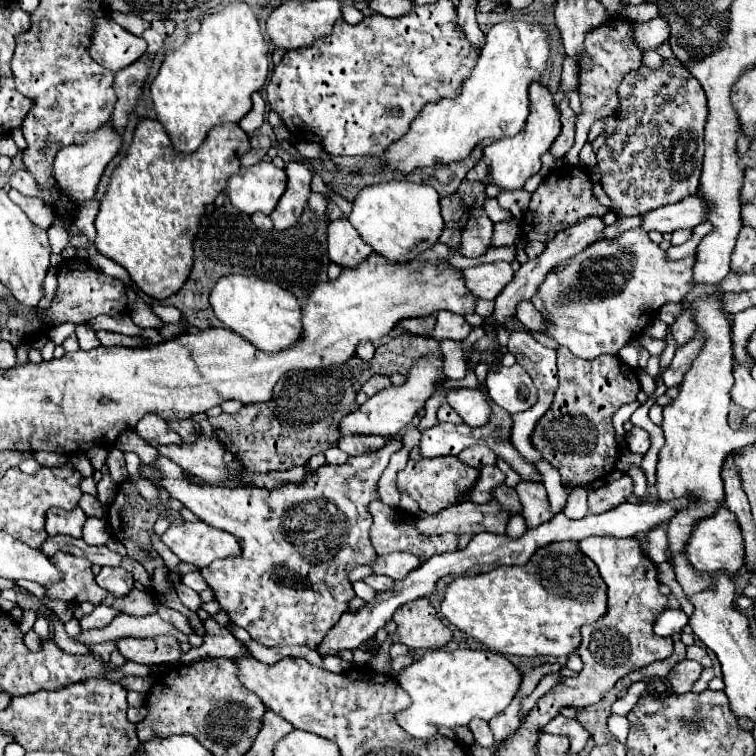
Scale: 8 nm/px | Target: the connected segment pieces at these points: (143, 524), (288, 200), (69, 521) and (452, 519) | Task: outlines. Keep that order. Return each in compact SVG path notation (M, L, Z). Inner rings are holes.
M124 481L120 487L118 487L118 495L114 499L114 503L110 505L108 509L108 523L112 527L112 533L116 539L120 539L126 549L128 549L128 555L134 557L136 561L140 561L148 573L152 573L156 567L162 567L164 561L160 559L160 555L152 549L150 545L150 529L154 527L154 521L156 517L160 515L160 509L152 503L148 503L146 499L142 499L136 491L136 487L132 485L132 481ZM146 549L146 551L144 551Z
M288 161L286 175L288 175L288 187L280 197L276 209L270 213L274 229L278 231L288 229L298 221L298 217L304 211L304 203L308 201L310 195L312 171L304 161Z
M52 507L46 513L46 531L48 535L70 535L70 537L82 537L82 527L86 523L86 515L80 507L74 507L72 511L64 511L58 507Z
M488 501L482 505L456 503L444 507L436 515L418 513L414 525L422 535L442 535L446 531L456 535L458 533L476 535L482 531L504 533L508 519L510 515L504 515L504 511L500 511L500 505L496 501Z

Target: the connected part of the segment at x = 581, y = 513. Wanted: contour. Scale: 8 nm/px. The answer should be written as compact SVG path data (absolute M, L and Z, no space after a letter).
M576 489L568 495L568 501L566 501L566 507L562 511L566 517L570 519L580 519L580 517L586 517L588 515L588 509L586 509L586 489Z

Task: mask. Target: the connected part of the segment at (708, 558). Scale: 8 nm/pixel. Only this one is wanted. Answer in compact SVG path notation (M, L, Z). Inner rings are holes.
M718 507L714 515L702 517L694 527L686 541L684 555L690 561L694 569L700 573L712 573L712 571L738 571L744 565L744 541L740 527L736 523L736 515L732 515L726 507Z

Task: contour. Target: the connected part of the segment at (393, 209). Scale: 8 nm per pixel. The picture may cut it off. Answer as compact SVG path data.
M406 179L376 183L364 187L356 195L348 221L376 253L384 255L390 261L404 263L430 249L438 241L444 229L438 201L438 191L426 183L410 183Z

